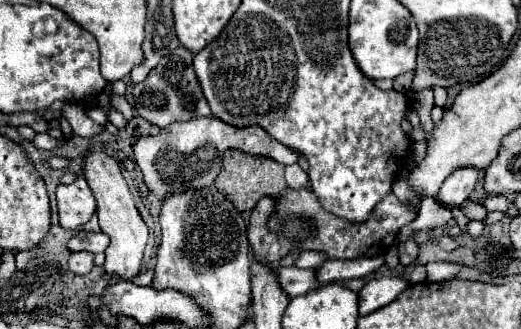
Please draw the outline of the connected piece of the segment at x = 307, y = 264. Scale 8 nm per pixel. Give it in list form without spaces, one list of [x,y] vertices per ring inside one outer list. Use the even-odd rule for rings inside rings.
[[[299,252],[299,256],[297,256],[297,260],[295,260],[295,266],[297,268],[315,268],[315,266],[319,266],[323,260],[325,260],[327,256],[325,254],[321,254],[321,252]]]

